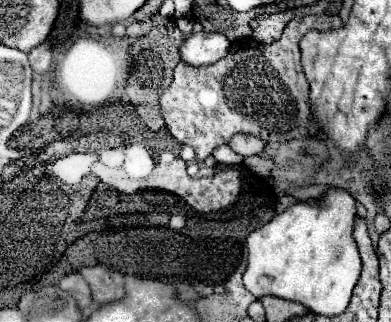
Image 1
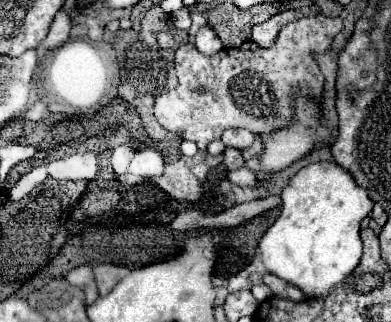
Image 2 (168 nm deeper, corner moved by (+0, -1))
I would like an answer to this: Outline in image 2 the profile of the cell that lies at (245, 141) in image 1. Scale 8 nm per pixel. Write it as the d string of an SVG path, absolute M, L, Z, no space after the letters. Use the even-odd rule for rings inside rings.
M226 129L222 133L222 141L224 145L234 149L246 149L254 143L254 133L250 133L248 129Z

